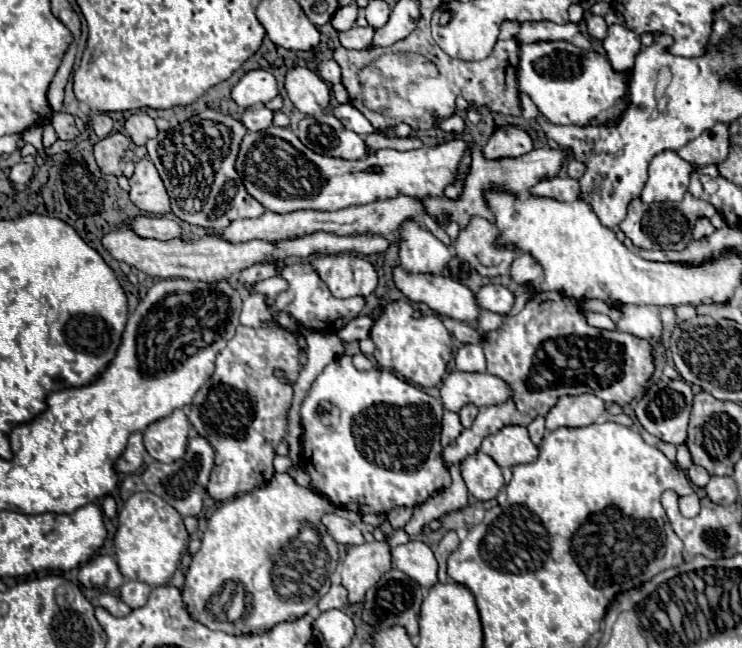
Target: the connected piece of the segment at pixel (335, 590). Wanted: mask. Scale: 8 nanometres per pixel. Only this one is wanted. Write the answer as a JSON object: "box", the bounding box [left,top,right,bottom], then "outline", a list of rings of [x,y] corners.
{"box":[318,584,348,612],"outline":[[[334,584],[328,594],[318,602],[320,612],[324,610],[332,610],[332,608],[344,608],[348,602],[348,590],[342,584]]]}

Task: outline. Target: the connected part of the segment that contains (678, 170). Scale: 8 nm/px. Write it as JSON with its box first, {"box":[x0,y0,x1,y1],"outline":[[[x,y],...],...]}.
{"box":[642,150,692,202],"outline":[[[664,150],[656,154],[648,168],[648,180],[642,190],[642,200],[650,202],[664,202],[682,200],[688,180],[690,180],[692,164],[682,160],[674,150]]]}

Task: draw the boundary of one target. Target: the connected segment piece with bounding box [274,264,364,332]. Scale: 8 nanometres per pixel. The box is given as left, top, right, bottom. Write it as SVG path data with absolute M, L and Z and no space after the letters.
M294 264L294 266L284 266L280 268L280 276L284 276L290 282L290 288L276 298L276 308L288 312L298 320L298 324L312 328L316 332L338 332L342 326L346 326L350 320L354 320L360 310L364 308L364 298L354 296L354 298L334 298L328 290L328 286L320 280L320 276L308 266L308 264Z

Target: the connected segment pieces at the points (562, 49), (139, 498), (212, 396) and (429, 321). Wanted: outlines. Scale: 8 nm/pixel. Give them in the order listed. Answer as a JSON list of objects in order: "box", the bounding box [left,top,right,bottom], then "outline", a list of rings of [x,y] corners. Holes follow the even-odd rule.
[{"box":[518,40,630,126],"outline":[[[558,40],[558,42],[536,42],[536,44],[522,44],[520,46],[520,68],[518,68],[518,88],[520,92],[528,94],[532,98],[532,102],[538,106],[538,110],[552,122],[552,124],[558,124],[558,126],[610,126],[610,124],[618,124],[618,120],[622,118],[622,114],[626,112],[628,108],[628,82],[630,82],[630,74],[628,72],[616,72],[610,64],[608,64],[608,58],[594,52],[594,50],[584,50],[584,48],[578,48],[570,42],[564,42],[564,40]]]},{"box":[114,492,188,586],"outline":[[[136,492],[124,502],[118,520],[120,524],[114,534],[114,546],[120,572],[126,578],[136,578],[150,586],[166,584],[174,576],[178,560],[188,544],[188,532],[182,524],[180,514],[156,494]]]},{"box":[188,322,304,500],"outline":[[[274,322],[262,324],[260,328],[238,326],[236,336],[218,352],[216,370],[206,388],[198,390],[194,398],[196,412],[188,416],[196,434],[204,436],[214,448],[214,468],[206,488],[214,500],[228,500],[252,492],[272,480],[276,446],[288,430],[292,384],[304,368],[300,352],[298,338]],[[278,370],[284,372],[288,382],[276,376]]]},{"box":[370,302,452,386],"outline":[[[388,302],[370,330],[370,338],[376,342],[376,360],[384,368],[392,368],[410,382],[420,386],[438,386],[446,374],[446,366],[452,358],[452,336],[446,330],[442,318],[422,316],[414,318],[414,308],[408,302]]]}]

